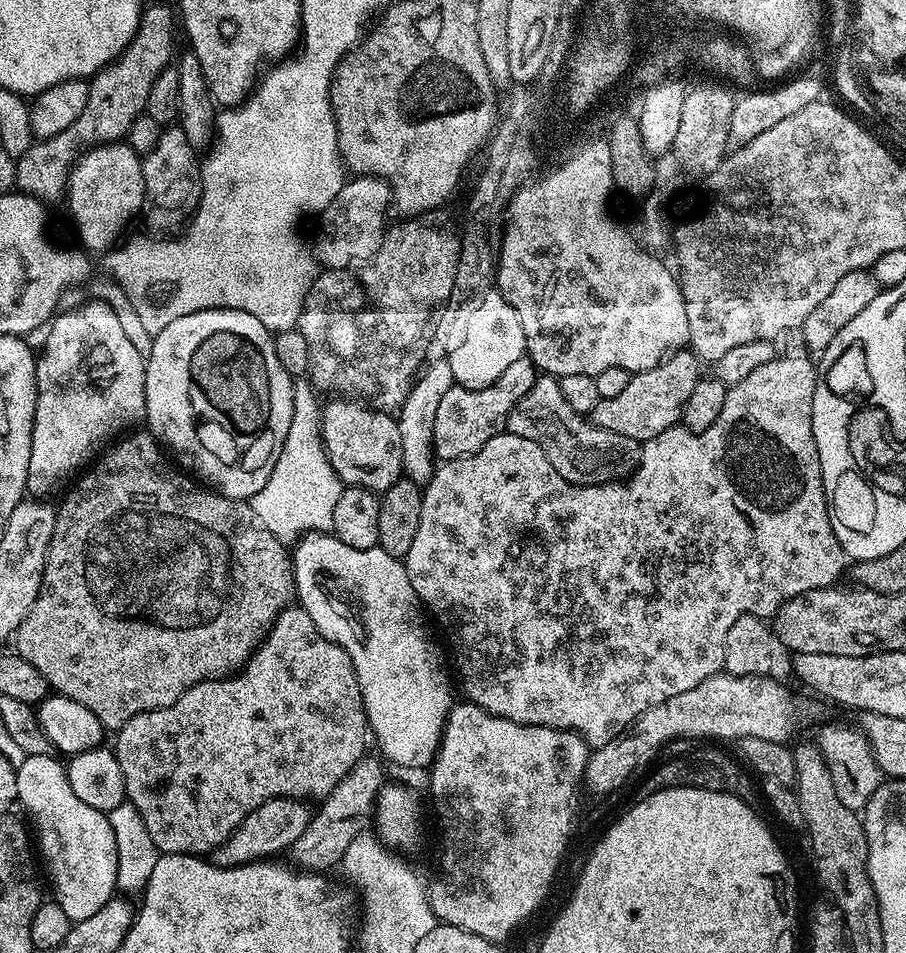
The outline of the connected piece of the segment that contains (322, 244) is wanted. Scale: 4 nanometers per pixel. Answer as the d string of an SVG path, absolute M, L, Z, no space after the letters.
M356 176L338 190L338 198L330 202L325 212L320 213L320 229L314 240L314 255L325 269L350 268L372 256L384 244L384 215L393 207L392 187L379 176Z

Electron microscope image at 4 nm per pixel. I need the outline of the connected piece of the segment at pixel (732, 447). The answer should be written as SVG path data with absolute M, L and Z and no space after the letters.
M780 354L780 355L777 355L777 357L776 357L776 359L774 359L774 360L771 360L771 361L770 361L770 362L766 362L766 366L758 366L758 370L753 370L753 372L752 372L752 373L751 373L751 374L750 374L750 375L748 375L748 377L746 377L746 378L742 378L742 382L738 382L738 383L737 383L737 384L733 384L733 385L731 385L731 387L729 387L729 388L728 388L728 393L727 393L727 394L726 394L726 402L722 402L722 414L718 414L718 418L714 418L714 423L712 423L712 424L711 424L711 425L710 425L710 426L706 426L706 430L702 430L702 431L701 431L701 432L692 432L692 431L690 431L690 430L689 430L689 429L688 429L688 428L686 428L686 427L683 427L683 426L677 426L677 427L675 427L675 428L667 428L667 429L666 429L666 430L662 430L662 434L658 434L658 435L657 435L657 436L655 436L655 437L654 437L654 438L650 438L650 439L649 439L649 440L645 440L645 441L643 441L643 444L642 444L642 447L641 447L641 448L644 448L644 449L642 449L642 450L641 450L641 452L640 452L640 449L639 449L639 452L638 452L638 460L639 460L639 463L637 463L637 464L636 464L636 465L635 465L635 467L633 467L633 469L632 469L632 471L631 471L631 473L630 473L630 475L629 475L629 476L628 476L628 477L627 477L627 478L621 478L621 479L619 479L619 480L613 480L613 481L612 481L612 483L611 483L611 484L575 484L575 483L574 483L574 482L570 482L570 481L569 481L569 480L567 480L567 479L566 479L566 478L562 478L562 474L558 474L558 470L554 470L554 466L550 466L550 458L546 458L546 454L545 454L545 453L544 453L544 452L543 452L543 450L541 450L541 449L540 449L540 448L539 448L539 446L538 446L538 445L537 445L537 444L535 444L535 443L534 443L534 442L530 442L530 438L522 438L522 437L521 437L521 436L519 436L519 435L518 435L518 434L514 434L514 433L513 433L513 432L509 432L509 431L507 431L507 430L505 430L505 431L503 431L503 432L501 432L501 433L500 433L500 435L499 435L499 436L495 436L495 437L494 437L494 438L490 438L490 442L486 442L486 446L482 446L482 450L478 450L478 451L477 451L477 452L475 452L475 453L474 453L474 454L470 454L470 455L469 455L469 456L463 456L463 458L461 458L461 459L460 459L460 460L450 460L450 461L447 461L447 462L444 462L444 463L441 463L441 464L440 464L440 465L439 465L439 467L437 467L437 468L436 468L436 469L435 469L435 471L433 471L433 474L432 474L432 479L431 479L431 480L429 480L429 481L428 481L428 483L427 483L427 485L426 485L426 487L425 487L425 488L424 488L424 489L423 489L423 496L422 496L422 498L421 498L421 517L420 517L420 519L419 519L419 521L418 521L418 530L417 530L417 531L415 531L415 533L414 533L414 540L413 540L413 542L412 542L412 543L411 543L411 547L410 547L410 550L409 550L409 552L408 552L408 553L406 553L406 555L405 555L405 556L404 556L404 558L403 558L403 561L404 561L404 568L405 568L405 570L406 570L406 571L407 571L407 572L408 572L408 577L409 577L409 578L410 578L410 582L411 582L411 583L412 583L412 585L413 585L413 586L414 586L414 590L415 590L415 591L416 591L416 596L417 596L417 597L418 597L418 599L420 599L420 602L421 602L421 605L423 605L423 607L424 607L424 608L425 608L425 609L427 609L427 611L428 611L428 612L429 612L429 613L431 613L431 612L430 612L430 611L432 611L432 612L433 612L433 614L434 614L434 615L436 615L436 620L437 620L437 622L438 622L438 623L440 623L440 624L441 624L441 626L442 626L442 627L444 627L444 632L445 632L445 634L446 634L446 635L448 635L448 640L449 640L449 642L450 642L450 643L452 643L452 648L453 648L453 650L454 650L454 651L456 651L456 668L457 668L457 670L458 670L458 671L460 671L460 680L461 680L461 682L462 682L462 683L464 683L464 692L465 692L465 694L466 694L466 695L468 695L468 696L465 696L465 697L467 697L467 699L468 699L468 700L469 700L469 701L471 701L471 703L474 703L474 704L477 704L477 705L478 705L478 707L480 707L480 708L485 708L485 709L486 709L486 710L487 710L487 711L488 711L488 712L489 712L489 713L490 713L490 714L494 714L494 715L495 715L495 716L501 716L501 717L502 717L502 718L506 718L506 719L507 719L507 720L513 720L513 721L514 721L514 722L518 722L518 723L519 723L519 724L533 724L533 725L534 725L534 726L546 726L546 727L547 727L547 728L566 728L566 729L568 729L568 731L570 731L570 732L579 732L579 733L580 733L580 735L581 735L581 736L583 736L583 738L584 738L584 740L585 740L585 741L587 741L587 743L588 743L588 744L589 744L589 745L590 745L590 746L591 746L591 747L592 747L592 748L593 748L593 749L598 749L598 748L601 748L601 747L602 747L602 746L606 746L606 745L607 745L607 744L608 744L608 743L610 743L610 741L611 741L611 740L612 740L612 739L614 739L614 738L615 738L615 736L623 736L623 735L624 735L624 733L625 733L625 731L626 731L626 729L627 729L627 728L628 728L628 727L629 727L629 726L631 726L631 725L633 725L633 724L635 724L635 723L636 723L636 721L637 721L637 720L639 720L639 718L640 718L640 716L641 716L641 714L643 714L643 712L645 712L645 711L646 711L646 710L650 710L650 709L651 709L651 708L653 708L653 707L654 707L654 706L658 706L658 705L659 705L659 704L661 704L661 703L662 703L662 702L666 702L666 698L674 698L674 694L683 694L683 692L684 692L684 691L686 691L686 690L694 690L694 686L698 686L698 682L706 682L706 678L710 678L710 677L711 677L711 676L714 676L714 675L716 675L716 673L717 673L717 672L719 672L719 671L721 671L721 669L723 669L723 667L724 667L724 643L725 643L725 642L726 642L726 630L730 630L730 626L734 626L734 622L736 622L736 621L737 621L737 620L738 620L738 618L740 618L740 617L742 617L742 616L758 616L758 617L761 617L761 618L771 618L771 617L773 617L773 616L775 616L775 614L776 614L776 611L777 611L777 610L778 610L778 609L780 609L780 607L781 607L781 606L783 606L783 604L784 604L784 603L786 603L786 601L788 601L788 600L789 600L789 599L790 599L790 598L794 598L794 597L795 597L795 596L797 596L797 595L798 595L798 594L802 594L802 593L803 593L803 592L813 592L813 591L814 591L814 590L818 590L818 589L819 589L819 588L830 588L830 587L833 587L833 585L835 585L835 584L836 584L836 583L837 583L837 581L839 581L839 580L836 580L836 579L838 579L838 578L839 578L839 576L840 576L840 575L842 575L842 574L843 574L843 572L844 572L844 564L845 564L845 565L846 565L846 557L845 557L845 554L844 554L844 551L843 551L843 550L842 550L842 546L841 546L841 545L840 545L840 543L839 543L839 542L838 542L838 538L837 538L837 537L836 537L836 535L835 535L835 534L834 534L834 530L833 530L833 529L832 529L832 519L831 519L831 518L830 518L830 514L829 514L829 513L828 513L828 499L827 499L827 498L826 498L826 494L825 494L825 493L824 493L824 483L823 483L823 482L822 482L822 470L821 470L821 469L820 469L820 459L819 459L819 458L818 458L818 446L817 446L817 445L816 445L816 443L815 443L815 442L814 442L814 430L813 430L813 429L812 429L812 403L813 403L813 402L814 402L814 390L815 390L815 389L816 389L816 370L817 370L817 365L816 365L816 364L815 364L815 363L813 363L813 361L812 361L812 364L811 364L811 362L810 362L810 361L808 361L808 360L807 360L807 358L808 358L808 359L809 359L809 357L808 357L808 356L807 356L807 355L804 355L804 356L784 356L784 354Z

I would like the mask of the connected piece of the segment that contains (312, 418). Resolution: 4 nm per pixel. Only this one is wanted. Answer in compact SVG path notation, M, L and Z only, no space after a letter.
M297 387L293 391L294 410L282 454L278 454L278 462L274 462L270 478L266 478L266 486L262 486L250 501L254 514L262 518L266 530L285 542L295 541L305 532L328 532L334 522L334 505L345 489L330 466L320 436L321 401L316 401L317 393L308 388Z

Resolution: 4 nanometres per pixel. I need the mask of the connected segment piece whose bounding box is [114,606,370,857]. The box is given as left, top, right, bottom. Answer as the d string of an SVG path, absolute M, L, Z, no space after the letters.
M299 606L283 608L278 614L276 623L260 642L259 648L253 652L247 664L235 674L219 677L215 680L203 680L196 684L178 702L174 702L165 708L159 708L153 712L143 712L134 718L130 718L115 733L116 746L114 753L117 764L121 767L122 778L125 780L125 797L127 803L134 805L138 814L142 814L142 822L146 822L146 830L154 842L154 846L162 854L186 854L187 856L203 857L211 854L225 840L228 833L246 818L246 814L253 812L262 802L270 802L276 796L290 796L293 798L309 798L317 796L323 798L329 796L350 774L350 770L366 754L368 742L370 744L370 729L368 727L368 715L364 712L362 702L362 690L358 686L358 678L354 674L354 662L350 662L350 654L342 650L334 642L330 642L314 626L310 614Z

